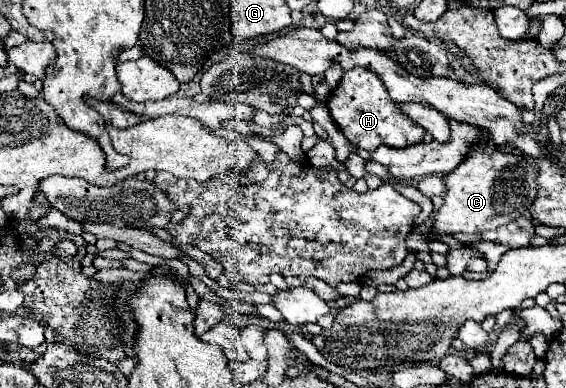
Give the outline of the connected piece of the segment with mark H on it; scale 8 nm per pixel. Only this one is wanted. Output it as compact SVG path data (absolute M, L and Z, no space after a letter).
M354 68L348 70L336 90L332 92L328 100L328 110L344 136L358 148L364 148L368 152L374 152L378 146L390 146L390 148L406 148L420 144L424 140L424 128L416 122L410 122L408 116L404 116L396 102L388 98L388 92L382 84L382 80L372 74L370 70Z

